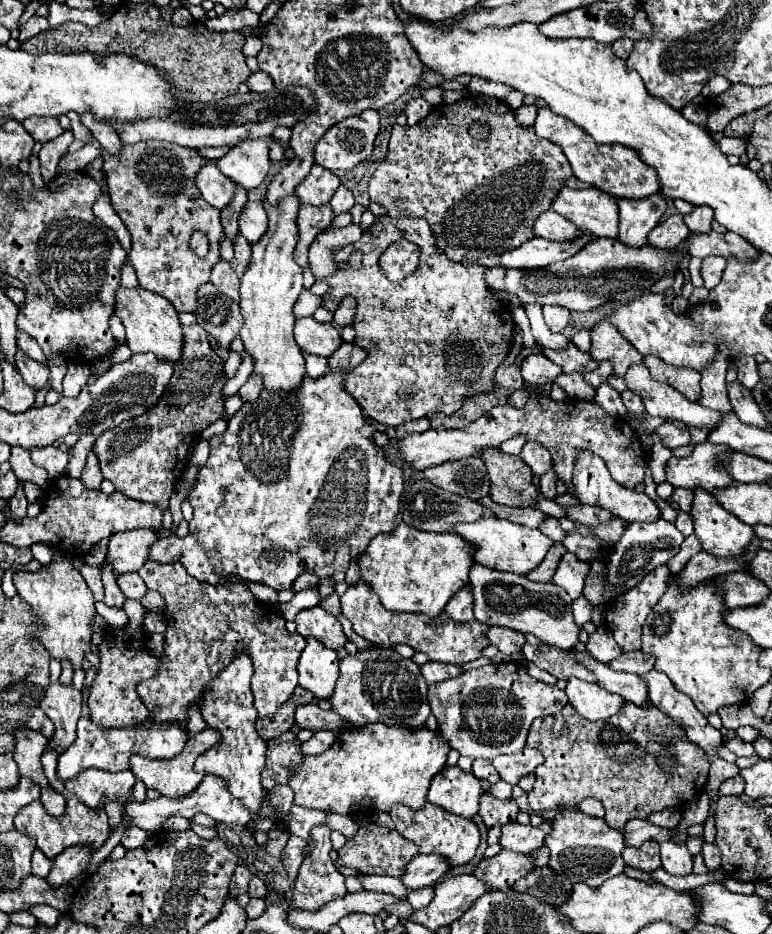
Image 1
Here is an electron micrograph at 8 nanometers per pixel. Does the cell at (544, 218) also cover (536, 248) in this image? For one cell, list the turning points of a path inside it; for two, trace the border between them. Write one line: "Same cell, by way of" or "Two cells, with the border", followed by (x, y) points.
Two cells, with the border (536, 236), (542, 237), (543, 239), (548, 239), (549, 241), (565, 242), (571, 244), (578, 240), (580, 236), (582, 236), (582, 232)

